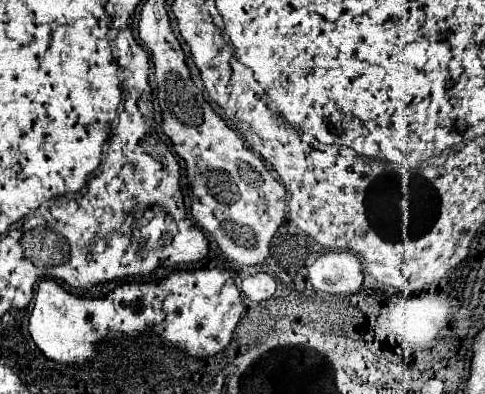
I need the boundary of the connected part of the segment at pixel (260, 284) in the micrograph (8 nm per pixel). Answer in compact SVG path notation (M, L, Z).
M255 273L241 281L241 293L251 301L269 299L275 293L275 279L269 273Z

